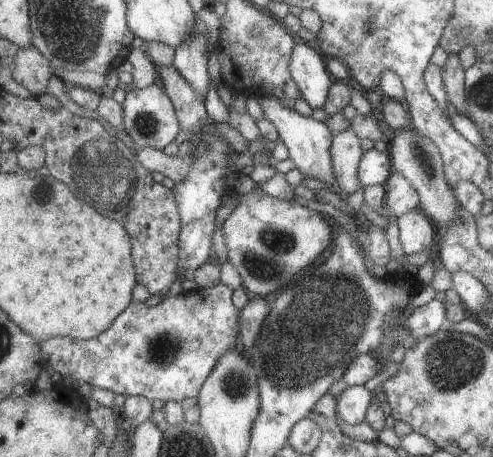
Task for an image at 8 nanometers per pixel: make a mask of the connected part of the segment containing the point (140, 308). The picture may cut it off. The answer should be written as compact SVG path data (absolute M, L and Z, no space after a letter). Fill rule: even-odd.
M218 283L214 288L198 288L192 290L192 292L182 291L178 296L169 295L163 301L156 304L156 306L148 306L146 302L132 302L126 310L117 317L117 320L110 324L110 327L106 328L101 335L95 336L88 340L74 340L70 336L56 336L46 340L46 342L40 342L42 346L42 352L44 352L44 358L47 360L48 364L53 370L60 372L65 377L72 377L75 381L80 384L88 382L92 388L103 388L106 390L111 390L115 394L129 394L129 395L142 395L149 398L151 401L162 400L174 400L174 402L181 403L184 399L194 397L197 398L202 384L210 372L214 370L214 366L218 363L218 358L224 356L228 350L234 350L234 348L239 349L239 318L240 310L234 306L232 303L232 288L227 284Z

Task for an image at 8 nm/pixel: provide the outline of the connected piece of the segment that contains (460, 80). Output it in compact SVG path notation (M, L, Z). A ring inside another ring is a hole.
M457 53L450 54L448 62L442 66L442 80L450 102L456 106L460 114L466 115L468 102L466 102L465 68Z

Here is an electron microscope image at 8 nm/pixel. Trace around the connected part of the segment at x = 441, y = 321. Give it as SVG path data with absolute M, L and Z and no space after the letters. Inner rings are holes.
M440 300L415 308L405 321L406 330L414 338L426 337L446 326L446 306Z

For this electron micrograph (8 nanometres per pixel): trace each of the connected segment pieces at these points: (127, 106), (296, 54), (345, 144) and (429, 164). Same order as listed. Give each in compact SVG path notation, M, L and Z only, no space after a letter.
M159 82L142 90L127 88L125 100L121 105L124 109L122 125L118 127L110 126L106 120L102 119L102 124L106 124L106 128L110 128L110 132L115 132L116 128L125 129L138 147L155 149L163 149L178 136L181 128L174 105Z
M298 39L288 68L302 98L312 109L323 109L334 77L326 68L322 54L310 48L307 42Z
M352 127L346 132L333 136L331 159L334 178L338 186L347 194L354 194L363 187L358 178L359 162L363 154L361 138L354 134Z
M412 124L404 130L396 130L394 138L389 140L388 154L392 158L394 168L418 192L419 209L424 212L434 224L450 224L458 218L457 198L454 198L450 186L446 184L443 160L439 148L429 139L416 130Z

